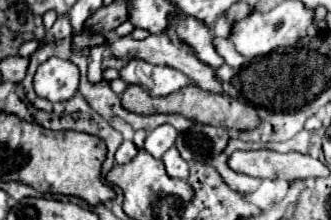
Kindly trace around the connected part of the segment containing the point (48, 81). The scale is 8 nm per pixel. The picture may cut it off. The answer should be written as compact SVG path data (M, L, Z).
M49 57L39 65L33 77L35 93L49 101L65 101L77 93L79 87L79 69L71 61Z

